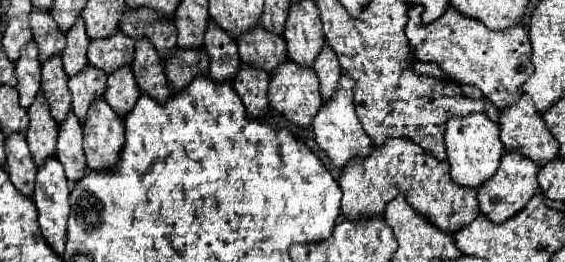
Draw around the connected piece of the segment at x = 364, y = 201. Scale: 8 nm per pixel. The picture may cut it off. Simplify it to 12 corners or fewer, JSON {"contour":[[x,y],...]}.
{"contour":[[409,139],[341,173],[347,219],[397,195],[451,235],[479,217],[477,191]]}

